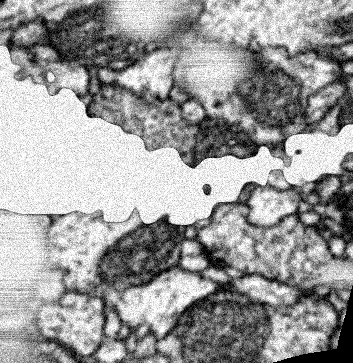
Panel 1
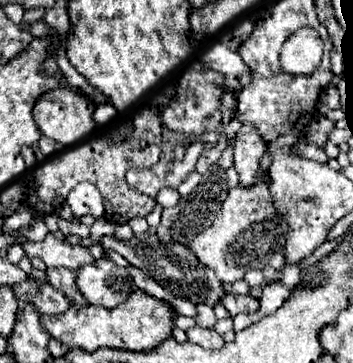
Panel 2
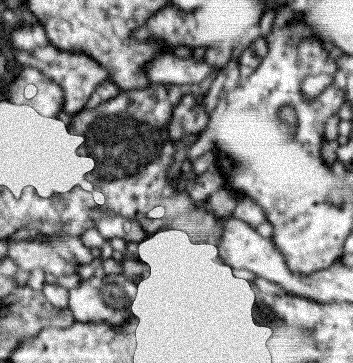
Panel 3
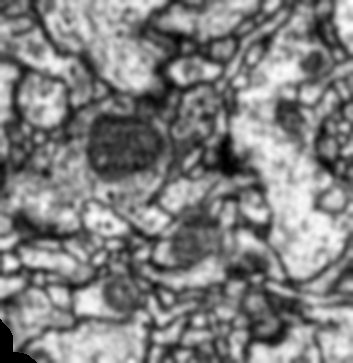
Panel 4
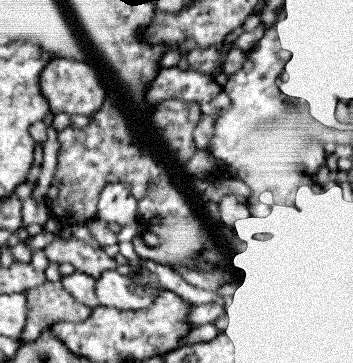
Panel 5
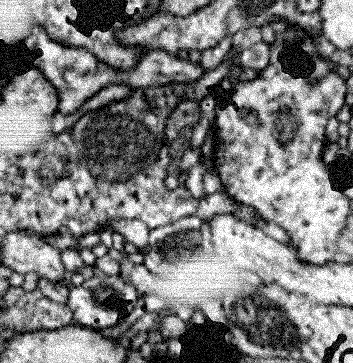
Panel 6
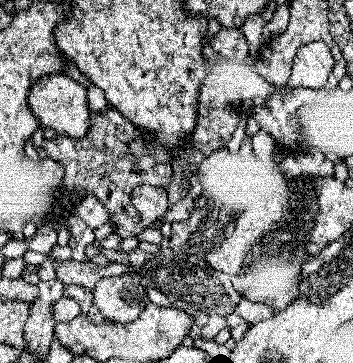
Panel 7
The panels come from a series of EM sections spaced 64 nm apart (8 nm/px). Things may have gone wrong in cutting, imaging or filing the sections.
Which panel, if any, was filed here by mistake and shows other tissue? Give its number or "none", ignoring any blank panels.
1

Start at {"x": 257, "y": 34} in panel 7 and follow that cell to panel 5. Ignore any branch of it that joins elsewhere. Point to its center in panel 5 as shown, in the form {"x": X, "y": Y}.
{"x": 237, "y": 57}

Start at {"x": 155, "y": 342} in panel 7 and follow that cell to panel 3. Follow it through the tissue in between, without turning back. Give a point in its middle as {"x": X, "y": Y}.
{"x": 58, "y": 362}

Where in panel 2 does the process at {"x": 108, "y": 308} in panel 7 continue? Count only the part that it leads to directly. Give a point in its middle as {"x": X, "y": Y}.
{"x": 104, "y": 282}

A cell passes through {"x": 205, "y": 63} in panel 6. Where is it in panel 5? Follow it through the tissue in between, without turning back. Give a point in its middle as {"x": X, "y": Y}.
{"x": 206, "y": 60}

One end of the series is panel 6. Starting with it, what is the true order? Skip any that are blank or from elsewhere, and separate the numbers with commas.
6, 3, 4, 5, 2, 7

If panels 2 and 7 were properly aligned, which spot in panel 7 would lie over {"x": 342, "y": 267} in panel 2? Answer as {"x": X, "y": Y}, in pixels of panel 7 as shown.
{"x": 348, "y": 276}

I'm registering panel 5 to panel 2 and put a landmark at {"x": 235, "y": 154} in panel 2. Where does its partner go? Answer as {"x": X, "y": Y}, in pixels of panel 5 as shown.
{"x": 221, "y": 184}

